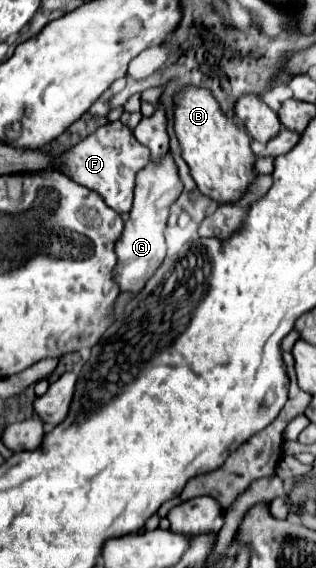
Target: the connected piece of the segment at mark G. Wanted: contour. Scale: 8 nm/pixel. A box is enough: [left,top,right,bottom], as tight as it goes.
[116,153,184,295]

